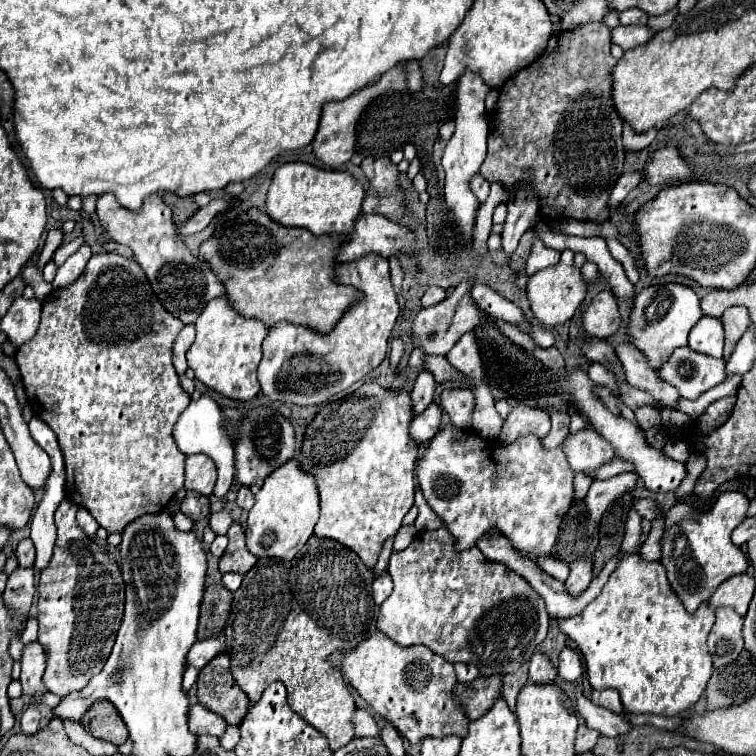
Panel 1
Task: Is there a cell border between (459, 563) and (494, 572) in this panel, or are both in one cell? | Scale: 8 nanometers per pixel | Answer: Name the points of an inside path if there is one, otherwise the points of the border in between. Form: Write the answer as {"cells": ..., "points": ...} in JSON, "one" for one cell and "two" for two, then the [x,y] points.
{"cells":"one","points":[[477,565]]}

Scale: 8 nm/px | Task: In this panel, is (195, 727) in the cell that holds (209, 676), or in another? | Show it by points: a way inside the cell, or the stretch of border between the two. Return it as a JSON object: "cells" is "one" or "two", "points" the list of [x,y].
{"cells":"two","points":[[198,703],[203,705],[208,711],[223,717],[229,726]]}

